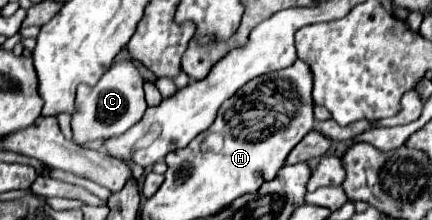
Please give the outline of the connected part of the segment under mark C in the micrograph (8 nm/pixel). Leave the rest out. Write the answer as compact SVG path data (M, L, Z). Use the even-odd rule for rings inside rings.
M116 61L102 77L100 81L90 87L90 85L80 85L76 93L76 113L72 113L72 133L74 141L78 145L86 141L96 141L96 139L108 139L122 135L128 131L138 119L142 119L144 111L148 109L146 99L144 99L144 77L140 75L138 67L134 61Z

